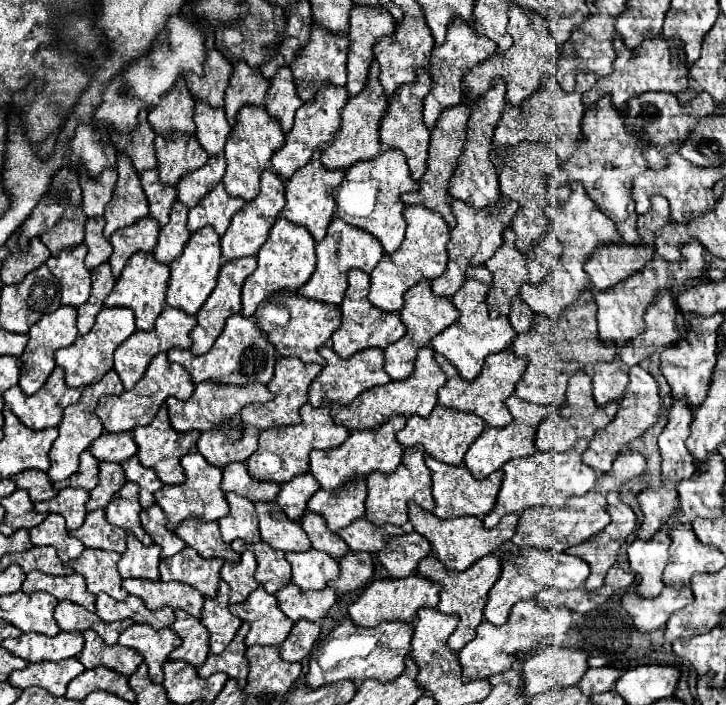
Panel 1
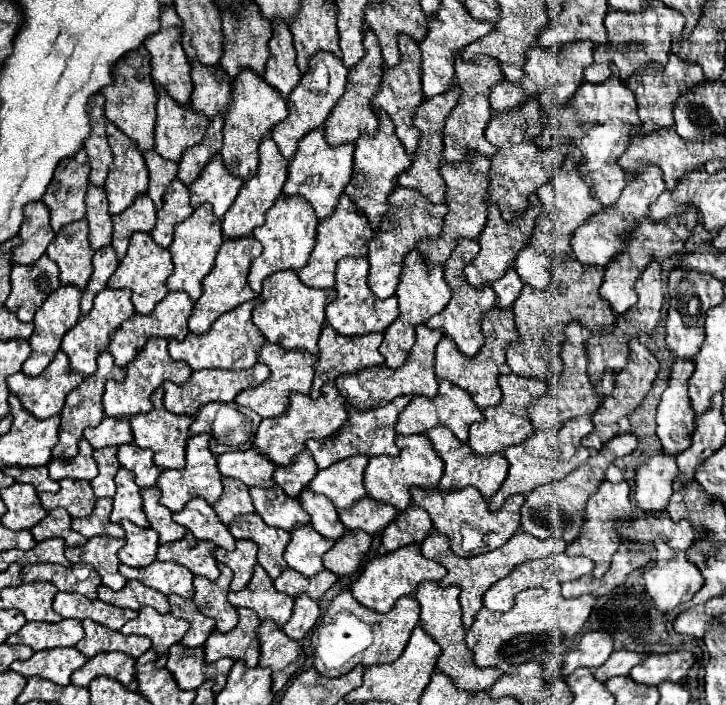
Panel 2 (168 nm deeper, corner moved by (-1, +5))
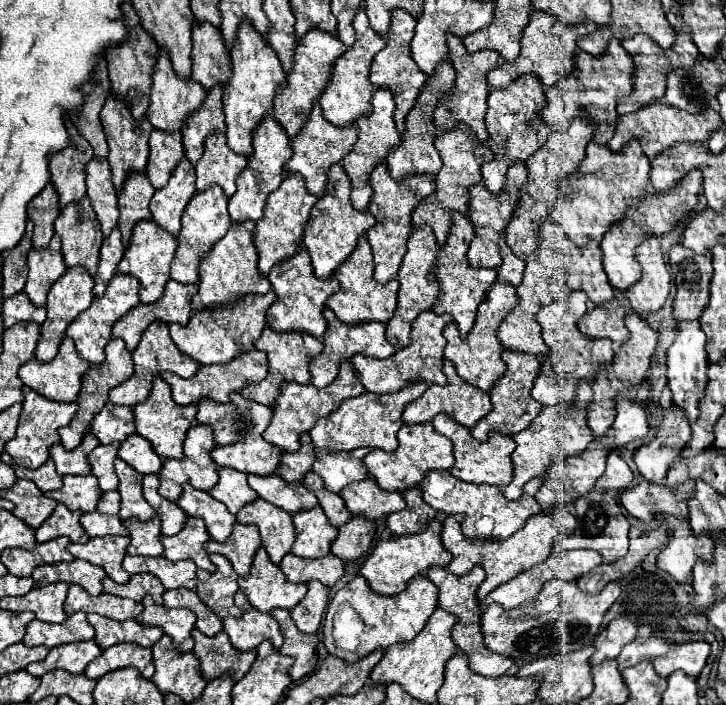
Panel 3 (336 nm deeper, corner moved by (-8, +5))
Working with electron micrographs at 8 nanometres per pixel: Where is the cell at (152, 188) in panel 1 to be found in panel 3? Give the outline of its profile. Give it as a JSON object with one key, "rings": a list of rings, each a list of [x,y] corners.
{"rings":[[[153,130],[149,138],[149,162],[147,162],[147,178],[153,188],[163,188],[167,184],[169,174],[175,170],[179,160],[183,158],[181,132]]]}

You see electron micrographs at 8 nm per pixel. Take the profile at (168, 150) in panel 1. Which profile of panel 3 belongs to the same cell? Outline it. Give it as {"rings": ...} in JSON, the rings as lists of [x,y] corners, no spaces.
{"rings":[[[159,48],[159,56],[157,56],[157,64],[153,68],[153,86],[151,86],[151,104],[147,110],[147,118],[149,122],[159,128],[159,130],[181,130],[183,126],[183,116],[189,116],[193,110],[197,110],[203,100],[205,100],[207,92],[201,88],[201,84],[197,84],[193,78],[183,80],[181,76],[175,74],[171,60],[165,52],[165,48]]]}

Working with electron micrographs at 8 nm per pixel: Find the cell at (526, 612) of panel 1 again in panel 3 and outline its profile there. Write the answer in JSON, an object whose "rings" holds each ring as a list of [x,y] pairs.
{"rings":[[[549,580],[535,600],[525,602],[517,608],[505,610],[501,604],[489,604],[481,618],[485,644],[489,650],[511,656],[517,662],[531,662],[565,650],[581,650],[593,644],[595,636],[599,634],[603,616],[617,600],[619,592],[621,588],[617,582],[607,584],[599,594],[589,596],[587,592],[579,590],[575,582]]]}

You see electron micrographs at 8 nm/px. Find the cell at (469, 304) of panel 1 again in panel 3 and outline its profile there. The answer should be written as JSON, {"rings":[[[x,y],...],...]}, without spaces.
{"rings":[[[451,212],[451,232],[447,236],[447,242],[439,248],[439,256],[437,256],[437,264],[431,272],[431,276],[435,276],[435,282],[439,284],[439,300],[433,304],[433,312],[437,314],[451,314],[459,326],[461,336],[467,336],[473,328],[475,322],[475,312],[479,302],[485,298],[487,290],[491,288],[491,284],[497,278],[497,270],[493,268],[471,268],[467,262],[467,250],[469,244],[475,236],[475,230],[471,226],[471,222],[467,220],[467,216],[459,214],[459,212]]]}

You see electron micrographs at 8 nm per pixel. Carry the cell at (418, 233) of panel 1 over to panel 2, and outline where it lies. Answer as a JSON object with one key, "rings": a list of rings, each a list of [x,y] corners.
{"rings":[[[396,186],[392,196],[388,198],[388,202],[392,204],[392,210],[384,216],[384,224],[380,226],[380,232],[374,236],[372,244],[368,244],[370,246],[368,286],[378,298],[394,296],[396,286],[400,284],[406,254],[416,250],[418,242],[428,240],[428,238],[438,238],[442,224],[444,224],[444,216],[448,214],[446,204],[432,204],[424,196],[420,196],[418,192],[414,192],[410,188]]]}

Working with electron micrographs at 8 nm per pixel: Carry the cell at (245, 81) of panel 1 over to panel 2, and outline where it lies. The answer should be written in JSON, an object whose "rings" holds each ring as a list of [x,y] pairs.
{"rings":[[[248,2],[240,14],[222,12],[222,30],[224,30],[224,56],[220,60],[220,66],[226,70],[226,74],[234,80],[242,70],[252,70],[258,76],[266,70],[268,60],[268,40],[270,40],[270,26],[260,16],[260,10],[254,2]]]}

